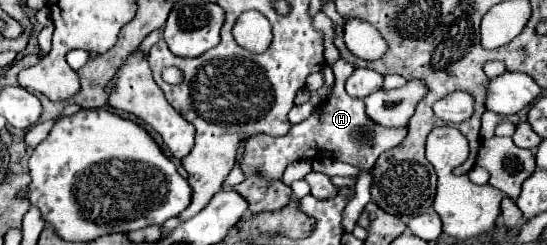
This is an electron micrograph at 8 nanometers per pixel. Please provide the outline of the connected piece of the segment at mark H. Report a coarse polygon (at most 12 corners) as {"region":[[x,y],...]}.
{"region":[[332,67],[333,94],[289,134],[247,140],[245,176],[279,180],[297,160],[371,170],[407,128],[373,124],[347,96],[354,67]]}

